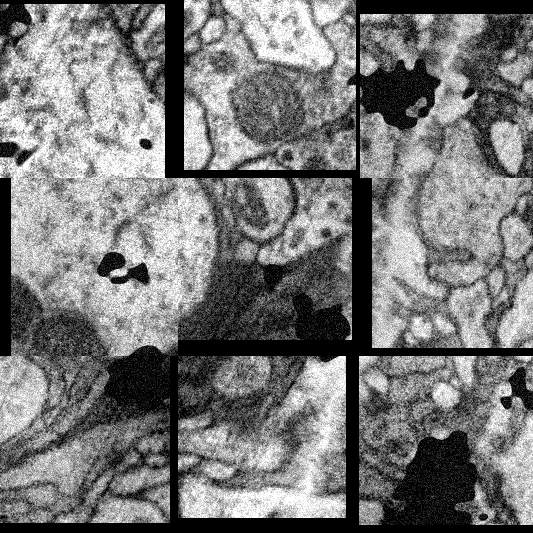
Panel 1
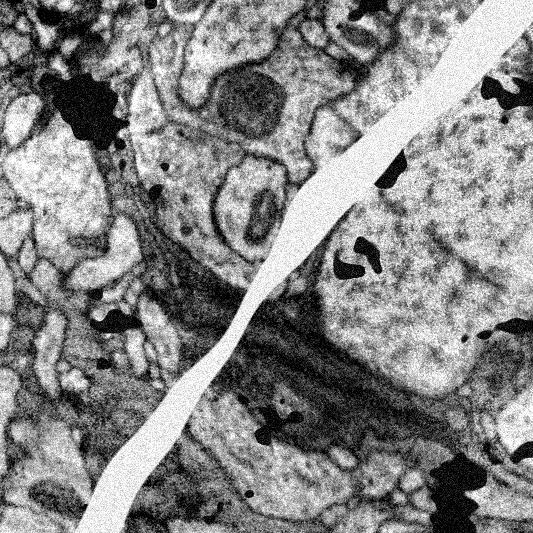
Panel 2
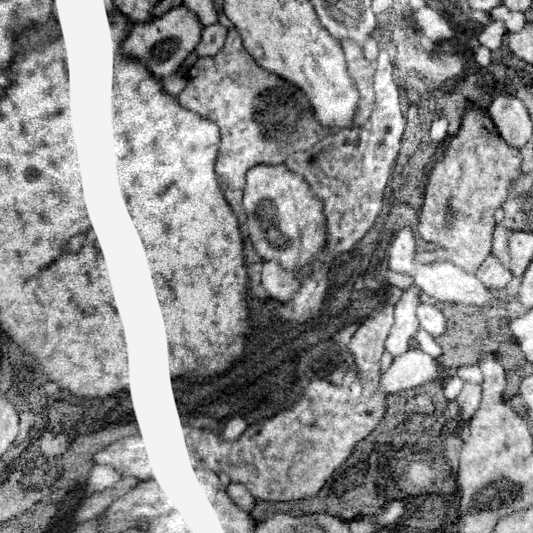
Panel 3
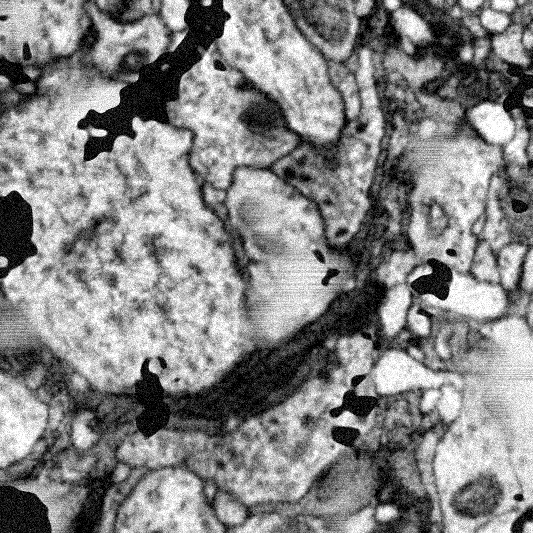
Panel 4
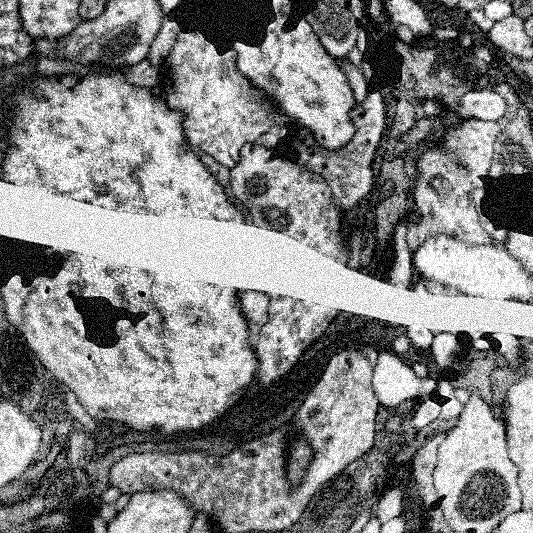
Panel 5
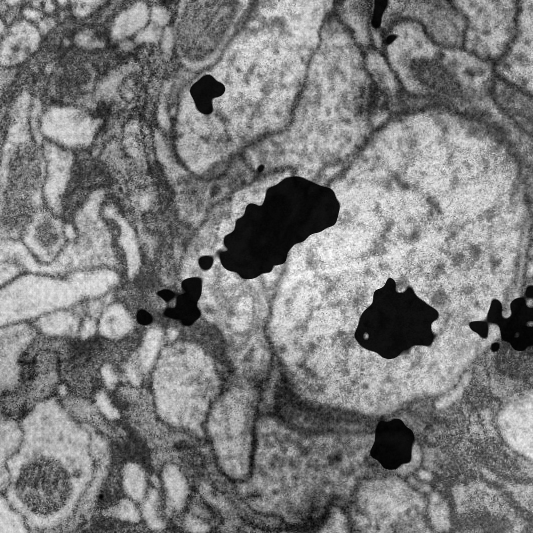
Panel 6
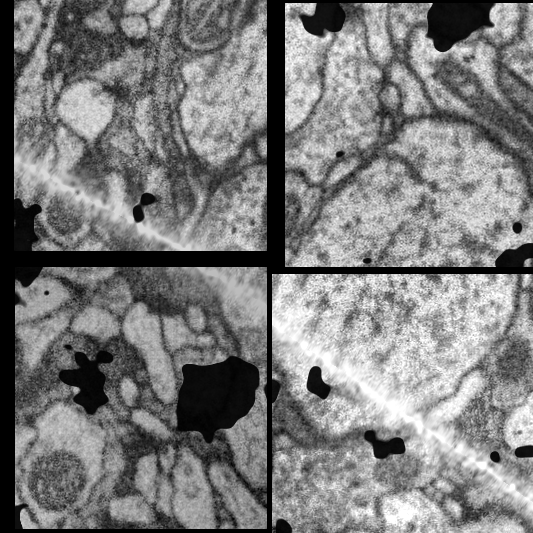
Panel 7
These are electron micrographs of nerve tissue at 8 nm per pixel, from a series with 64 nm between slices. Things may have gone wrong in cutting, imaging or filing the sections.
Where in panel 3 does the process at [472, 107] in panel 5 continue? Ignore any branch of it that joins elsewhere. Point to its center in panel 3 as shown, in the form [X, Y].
[508, 113]

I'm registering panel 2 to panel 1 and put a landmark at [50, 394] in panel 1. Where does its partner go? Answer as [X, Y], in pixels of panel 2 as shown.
[491, 424]

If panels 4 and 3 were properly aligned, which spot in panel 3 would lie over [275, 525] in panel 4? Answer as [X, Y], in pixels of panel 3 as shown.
[285, 522]

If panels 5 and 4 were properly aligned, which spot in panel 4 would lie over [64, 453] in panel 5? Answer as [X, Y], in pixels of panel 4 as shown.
[67, 432]

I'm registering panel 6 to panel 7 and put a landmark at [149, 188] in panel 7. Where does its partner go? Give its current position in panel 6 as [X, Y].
[142, 206]

